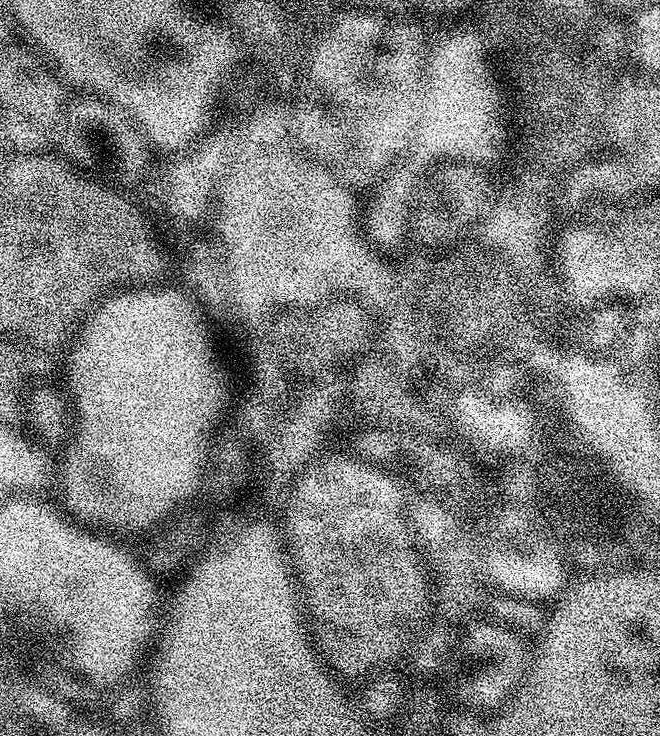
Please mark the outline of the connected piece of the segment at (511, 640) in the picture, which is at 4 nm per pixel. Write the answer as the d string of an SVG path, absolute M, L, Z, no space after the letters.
M487 623L474 625L465 634L464 645L458 648L460 673L456 676L456 696L460 700L457 701L473 710L496 710L507 704L512 693L520 687L526 671L525 641L502 624Z

